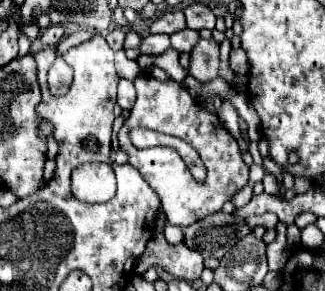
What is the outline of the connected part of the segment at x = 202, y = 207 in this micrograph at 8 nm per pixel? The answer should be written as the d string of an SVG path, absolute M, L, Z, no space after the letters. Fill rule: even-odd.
M140 73L134 85L138 89L138 99L136 99L136 105L132 107L130 121L126 121L126 125L118 133L118 141L120 141L120 147L130 157L128 159L130 165L134 165L142 173L142 177L152 185L152 189L158 193L162 201L162 211L166 213L168 223L178 227L188 227L200 221L202 217L220 211L222 205L226 201L232 201L234 193L240 191L248 183L248 165L242 161L236 139L224 129L218 115L206 111L176 81L156 81L150 73ZM134 127L144 127L164 135L174 135L186 141L188 145L192 145L206 167L206 179L196 181L190 175L188 167L178 165L178 161L166 161L166 169L156 169L152 161L140 161L140 149L136 149L130 141L130 131Z

